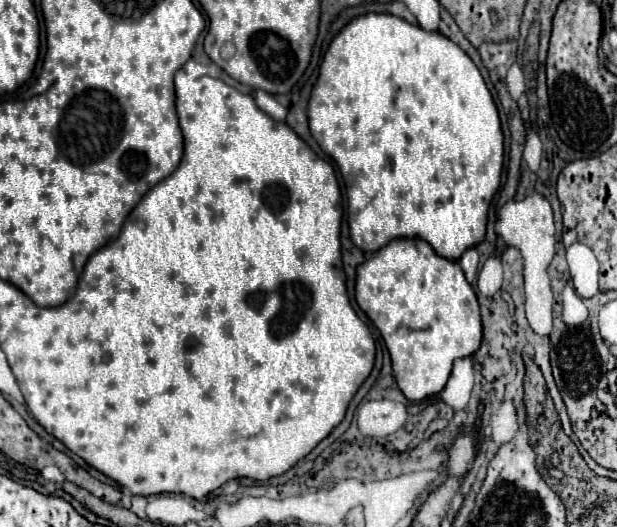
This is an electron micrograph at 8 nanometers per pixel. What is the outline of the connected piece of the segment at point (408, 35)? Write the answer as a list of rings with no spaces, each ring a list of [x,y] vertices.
[[[365,14],[355,20],[351,20],[329,44],[321,70],[319,80],[311,92],[309,100],[309,128],[321,150],[331,156],[345,182],[347,190],[347,218],[351,226],[351,240],[357,248],[363,252],[377,252],[383,246],[387,246],[395,238],[421,238],[431,244],[431,248],[447,258],[447,260],[459,260],[465,250],[477,246],[485,240],[485,226],[487,226],[487,214],[489,204],[501,184],[501,172],[503,172],[503,132],[501,122],[497,114],[497,106],[491,98],[491,92],[479,72],[479,68],[473,64],[473,60],[449,38],[445,38],[439,32],[425,32],[419,26],[413,26],[405,22],[403,18],[391,16],[391,14]]]

